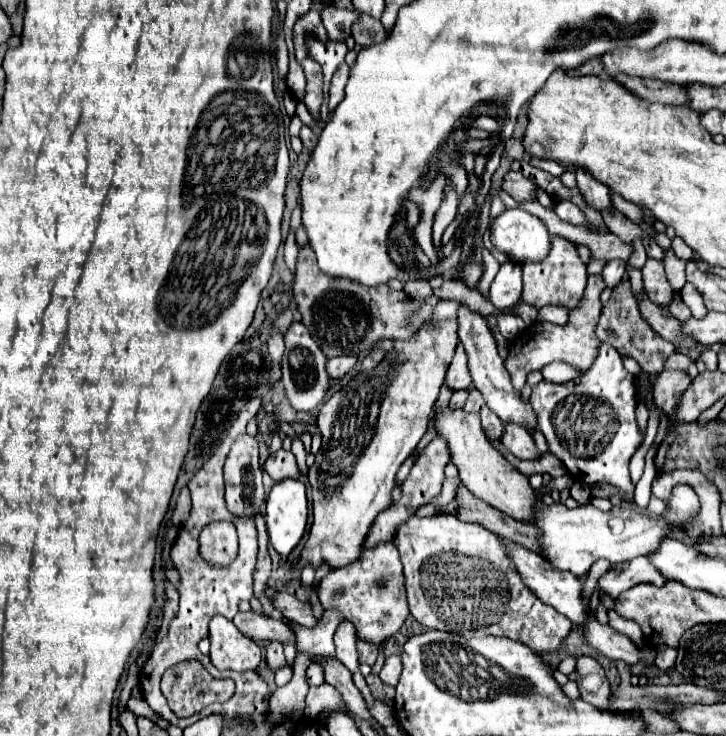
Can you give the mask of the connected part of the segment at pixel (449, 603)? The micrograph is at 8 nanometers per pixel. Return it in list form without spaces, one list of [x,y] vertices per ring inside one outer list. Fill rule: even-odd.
[[[433,514],[427,518],[411,516],[405,520],[395,536],[393,544],[401,554],[401,562],[405,568],[405,584],[407,584],[407,602],[413,618],[427,628],[453,632],[469,638],[479,636],[507,636],[517,642],[527,644],[537,654],[561,650],[565,636],[571,630],[571,622],[561,616],[555,608],[543,604],[519,578],[515,566],[505,554],[505,548],[499,540],[483,528],[481,524],[461,522],[455,514]]]

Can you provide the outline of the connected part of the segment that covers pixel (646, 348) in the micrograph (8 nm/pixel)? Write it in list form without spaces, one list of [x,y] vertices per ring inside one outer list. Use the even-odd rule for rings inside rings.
[[[623,280],[617,288],[613,288],[611,300],[603,306],[603,312],[601,312],[601,318],[599,318],[599,324],[597,324],[595,332],[597,332],[597,338],[601,342],[609,342],[611,346],[615,346],[619,350],[619,354],[635,358],[639,362],[641,370],[649,372],[649,376],[657,376],[665,368],[665,360],[675,352],[675,346],[669,340],[665,340],[659,334],[655,334],[653,328],[649,328],[649,324],[645,324],[645,320],[641,320],[637,300],[631,294],[629,280]],[[609,328],[615,330],[617,338],[607,336]]]

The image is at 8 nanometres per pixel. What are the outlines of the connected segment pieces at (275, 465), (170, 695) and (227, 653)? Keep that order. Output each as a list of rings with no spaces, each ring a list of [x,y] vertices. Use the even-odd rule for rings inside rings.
[[[277,450],[275,454],[271,454],[263,468],[275,482],[279,482],[283,478],[299,478],[297,460],[295,460],[293,452],[287,452],[287,450]]]
[[[185,660],[181,664],[177,664],[175,668],[169,668],[165,674],[163,674],[163,680],[161,680],[161,692],[165,694],[167,702],[169,702],[169,708],[173,712],[177,712],[177,716],[193,716],[197,712],[201,712],[205,706],[213,704],[213,702],[227,702],[233,692],[235,692],[235,684],[233,680],[217,680],[213,678],[201,662],[197,660]]]
[[[215,616],[209,624],[209,640],[211,640],[211,662],[217,670],[255,670],[261,662],[261,648],[237,632],[231,620],[223,616]]]

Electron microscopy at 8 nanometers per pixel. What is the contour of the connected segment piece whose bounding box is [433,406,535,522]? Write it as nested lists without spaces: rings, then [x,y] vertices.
[[[443,408],[435,412],[433,416],[437,436],[441,436],[447,442],[451,462],[459,468],[459,478],[463,484],[481,500],[491,504],[493,508],[499,508],[501,512],[509,514],[511,518],[531,522],[533,516],[533,502],[535,502],[535,492],[529,486],[529,480],[515,470],[503,456],[501,452],[495,452],[491,440],[485,436],[481,428],[481,418],[477,414],[465,414],[461,408]]]

